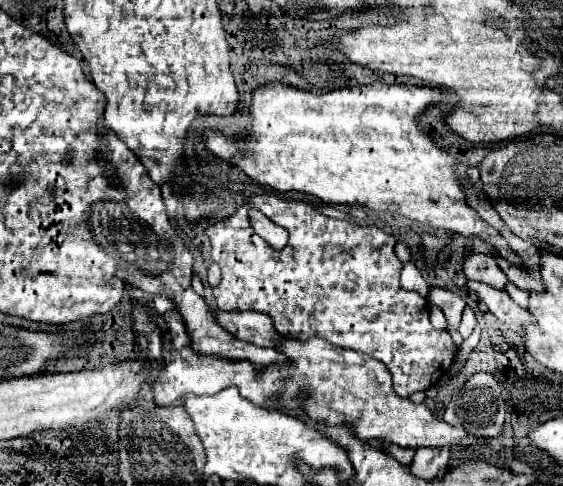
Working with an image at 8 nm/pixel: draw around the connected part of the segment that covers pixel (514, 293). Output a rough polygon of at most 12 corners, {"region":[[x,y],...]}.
{"region":[[507,283],[507,293],[517,305],[527,309],[529,293],[513,283]]}

